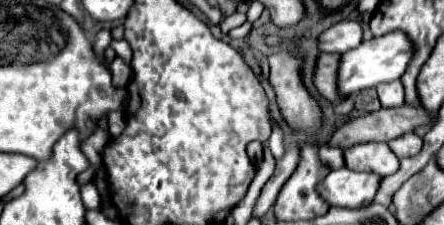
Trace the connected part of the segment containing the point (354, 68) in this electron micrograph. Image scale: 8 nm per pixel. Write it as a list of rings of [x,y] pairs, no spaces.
[[[388,33],[378,39],[362,41],[358,49],[350,49],[340,55],[340,77],[338,77],[338,99],[356,95],[362,89],[376,87],[378,83],[388,83],[400,79],[404,69],[412,59],[412,45],[404,33]]]

